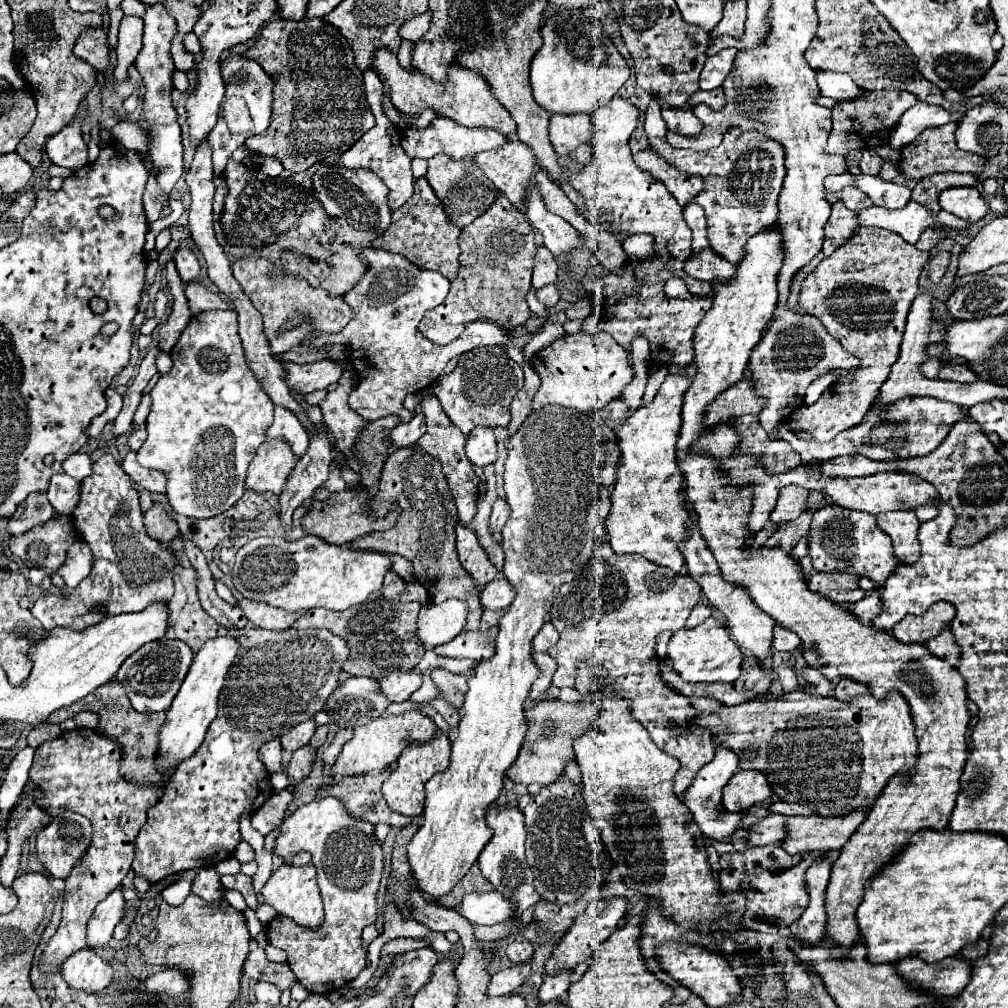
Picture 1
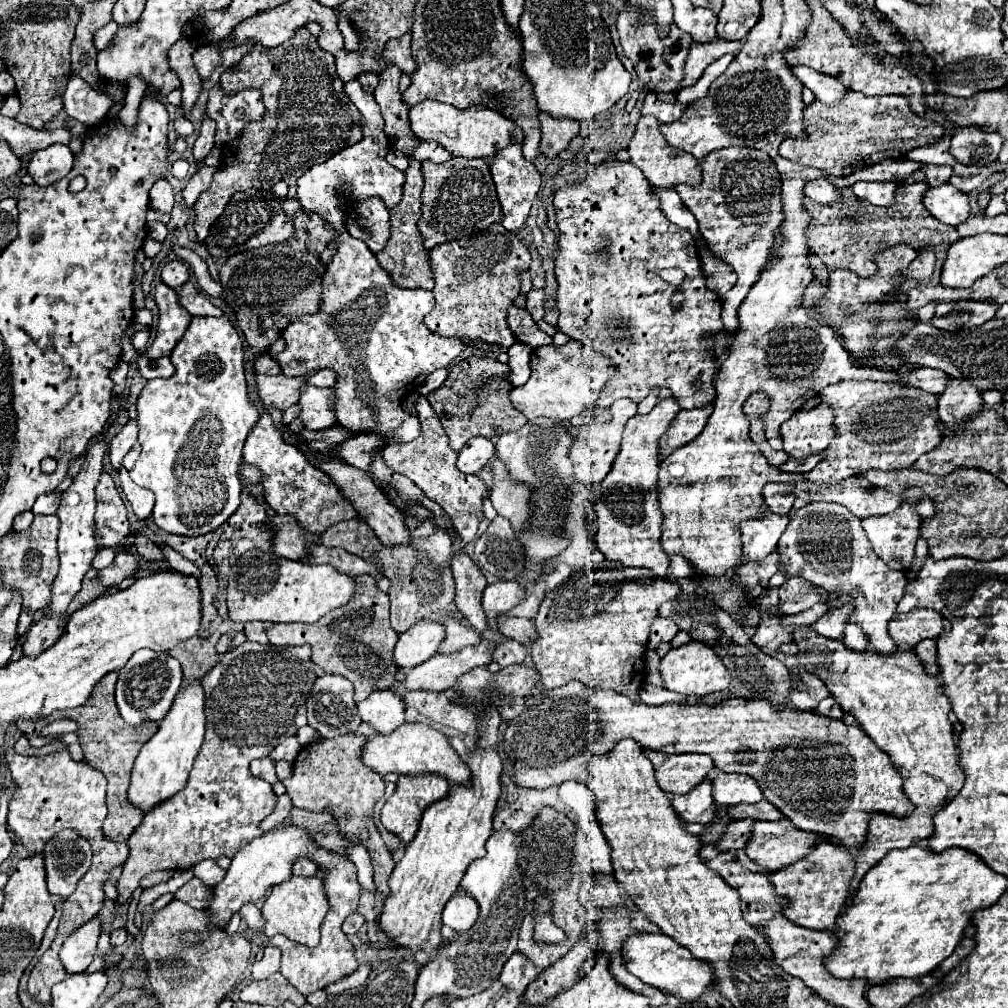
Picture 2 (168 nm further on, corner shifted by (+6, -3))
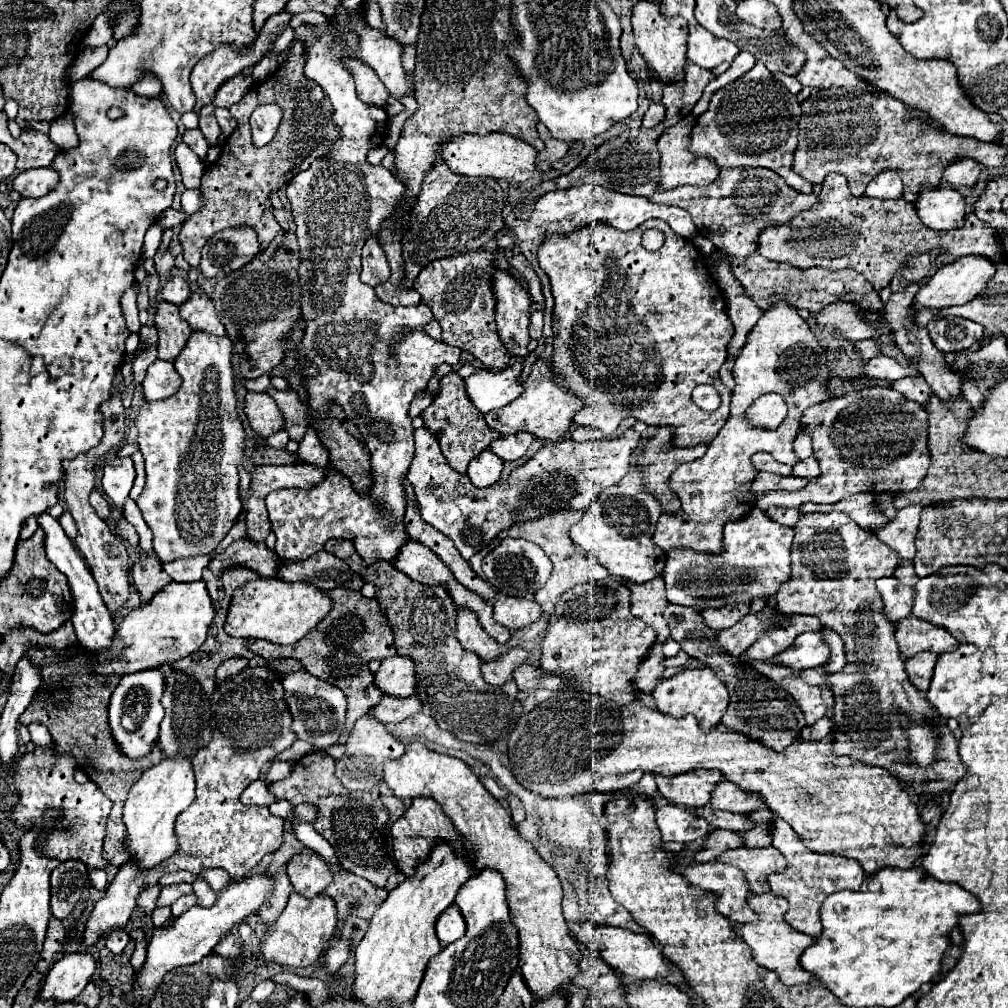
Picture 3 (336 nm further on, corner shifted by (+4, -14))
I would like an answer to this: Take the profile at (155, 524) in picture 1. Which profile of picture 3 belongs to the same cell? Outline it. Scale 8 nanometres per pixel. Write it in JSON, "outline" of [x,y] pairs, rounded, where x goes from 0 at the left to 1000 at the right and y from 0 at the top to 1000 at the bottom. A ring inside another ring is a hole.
{"outline":[[[148,550],[142,556],[138,556],[130,563],[130,571],[132,571],[132,581],[140,589],[142,597],[148,597],[150,591],[154,591],[160,583],[164,583],[170,577],[170,571],[164,569],[154,550]]]}

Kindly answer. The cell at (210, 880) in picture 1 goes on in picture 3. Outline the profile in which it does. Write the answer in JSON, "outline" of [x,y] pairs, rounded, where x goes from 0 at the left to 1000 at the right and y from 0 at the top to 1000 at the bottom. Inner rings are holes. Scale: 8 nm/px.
{"outline":[[[188,887],[188,889],[180,889],[180,891],[170,899],[170,903],[172,903],[172,909],[176,911],[176,909],[180,909],[182,905],[186,905],[186,903],[191,901],[191,899],[195,899],[195,889],[193,889],[193,887]]]}

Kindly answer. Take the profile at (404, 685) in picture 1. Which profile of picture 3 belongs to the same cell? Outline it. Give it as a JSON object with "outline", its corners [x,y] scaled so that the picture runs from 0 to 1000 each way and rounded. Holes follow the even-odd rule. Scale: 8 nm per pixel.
{"outline":[[[358,710],[346,726],[342,748],[332,758],[332,770],[342,778],[346,784],[366,784],[380,776],[380,756],[394,754],[402,746],[402,740],[372,712]]]}

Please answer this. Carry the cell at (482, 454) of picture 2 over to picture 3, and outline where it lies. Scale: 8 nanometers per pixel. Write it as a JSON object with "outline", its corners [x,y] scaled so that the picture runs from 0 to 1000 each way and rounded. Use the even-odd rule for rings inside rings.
{"outline":[[[481,446],[465,460],[463,472],[473,484],[483,484],[495,476],[497,466],[499,466],[499,456],[487,446]]]}

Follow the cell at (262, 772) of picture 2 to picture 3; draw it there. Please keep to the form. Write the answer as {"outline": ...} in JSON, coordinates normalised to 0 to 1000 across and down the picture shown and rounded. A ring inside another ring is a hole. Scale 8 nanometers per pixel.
{"outline":[[[309,746],[291,758],[291,766],[273,778],[253,774],[239,788],[241,798],[251,800],[269,800],[273,794],[285,794],[291,800],[299,796],[311,796],[316,800],[316,812],[313,813],[313,823],[330,839],[336,857],[354,869],[364,871],[374,881],[382,881],[384,871],[394,865],[388,845],[386,845],[386,806],[376,792],[376,782],[352,786],[344,784],[332,772],[332,754],[322,746]],[[269,784],[269,786],[267,786]],[[271,788],[271,790],[269,790]]]}

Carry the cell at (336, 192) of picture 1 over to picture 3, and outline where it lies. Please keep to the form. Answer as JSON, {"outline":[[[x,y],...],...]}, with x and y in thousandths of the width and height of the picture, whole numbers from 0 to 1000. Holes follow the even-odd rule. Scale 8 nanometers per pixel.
{"outline":[[[368,234],[364,238],[358,252],[360,252],[358,254],[358,258],[360,258],[358,280],[360,282],[366,282],[368,286],[372,286],[374,282],[380,282],[382,278],[386,278],[386,274],[388,274],[386,262],[382,258],[382,250],[380,250],[378,242],[374,240],[374,234]]]}

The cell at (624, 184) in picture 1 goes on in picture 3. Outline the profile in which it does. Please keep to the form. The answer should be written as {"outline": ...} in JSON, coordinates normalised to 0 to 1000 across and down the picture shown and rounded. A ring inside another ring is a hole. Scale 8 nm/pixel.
{"outline":[[[642,218],[626,230],[614,230],[594,222],[574,226],[563,234],[547,234],[535,244],[533,258],[535,266],[545,274],[551,296],[547,361],[553,371],[553,383],[576,393],[580,399],[570,419],[606,431],[624,415],[626,407],[632,407],[630,417],[644,423],[670,425],[668,440],[672,444],[703,440],[723,415],[725,387],[713,377],[713,365],[721,355],[721,341],[729,325],[721,312],[719,294],[701,266],[699,254],[684,238],[672,234],[662,220]],[[644,226],[654,226],[660,232],[660,242],[652,250],[642,250],[636,244],[636,232]],[[691,381],[711,383],[717,401],[709,409],[699,409],[686,397],[686,389]],[[596,391],[604,391],[604,397],[586,397]]]}

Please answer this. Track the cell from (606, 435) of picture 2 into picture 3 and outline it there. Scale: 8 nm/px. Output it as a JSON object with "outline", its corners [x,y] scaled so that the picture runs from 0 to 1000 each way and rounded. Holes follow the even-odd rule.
{"outline":[[[416,425],[412,427],[412,452],[404,476],[412,486],[418,514],[445,532],[457,552],[465,556],[477,544],[487,540],[495,528],[511,522],[509,518],[515,520],[531,516],[533,512],[541,512],[541,508],[551,508],[553,504],[582,506],[600,484],[614,480],[614,476],[624,468],[624,456],[632,438],[634,431],[626,425],[612,437],[584,437],[576,440],[568,437],[547,438],[519,462],[509,466],[505,476],[485,484],[473,484],[463,476],[463,472],[445,464],[434,435],[424,429],[424,425]]]}

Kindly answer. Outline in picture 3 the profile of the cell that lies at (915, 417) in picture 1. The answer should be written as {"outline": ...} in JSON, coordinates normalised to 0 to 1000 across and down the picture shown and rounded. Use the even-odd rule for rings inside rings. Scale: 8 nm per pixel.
{"outline":[[[872,383],[848,387],[834,395],[824,395],[824,397],[818,397],[814,401],[801,405],[795,413],[795,427],[799,427],[807,437],[807,452],[811,454],[814,462],[814,470],[795,486],[761,488],[755,496],[751,496],[751,502],[755,506],[761,506],[767,500],[777,502],[777,504],[793,505],[800,498],[828,500],[834,494],[842,490],[852,490],[852,488],[862,488],[870,492],[874,488],[894,490],[894,488],[910,486],[922,462],[920,413],[922,411],[918,409],[914,401],[898,397],[898,393],[894,393],[886,385],[872,385]]]}

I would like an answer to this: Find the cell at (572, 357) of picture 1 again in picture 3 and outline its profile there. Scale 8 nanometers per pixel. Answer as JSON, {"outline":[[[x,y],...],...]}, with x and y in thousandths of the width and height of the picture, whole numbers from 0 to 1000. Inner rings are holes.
{"outline":[[[533,357],[529,361],[529,367],[525,371],[525,375],[521,377],[521,389],[519,393],[515,393],[513,397],[509,397],[507,401],[489,407],[485,411],[481,411],[483,421],[497,429],[497,431],[513,431],[513,429],[525,429],[531,435],[537,437],[555,437],[566,423],[566,417],[570,413],[570,409],[578,403],[574,393],[566,393],[563,387],[555,385],[551,381],[551,371],[549,365],[543,363],[539,357]]]}

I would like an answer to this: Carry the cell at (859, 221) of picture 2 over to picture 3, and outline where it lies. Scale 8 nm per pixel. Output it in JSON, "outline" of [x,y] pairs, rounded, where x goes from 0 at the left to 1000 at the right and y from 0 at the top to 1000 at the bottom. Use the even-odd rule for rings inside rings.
{"outline":[[[822,173],[818,177],[811,204],[797,208],[787,218],[775,224],[759,226],[751,236],[751,250],[763,258],[783,260],[791,266],[848,266],[870,288],[876,288],[880,280],[884,280],[900,254],[924,248],[932,248],[934,252],[945,252],[949,256],[957,252],[973,252],[987,262],[997,256],[991,242],[987,246],[985,228],[981,230],[981,224],[973,220],[967,212],[961,212],[957,216],[955,226],[930,232],[912,218],[908,204],[904,200],[898,200],[896,196],[866,198],[860,194],[844,194],[834,173]]]}

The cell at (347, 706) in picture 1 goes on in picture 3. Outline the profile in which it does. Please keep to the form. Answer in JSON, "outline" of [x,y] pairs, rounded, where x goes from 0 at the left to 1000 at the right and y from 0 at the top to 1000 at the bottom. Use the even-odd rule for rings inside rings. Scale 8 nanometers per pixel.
{"outline":[[[285,667],[277,669],[279,679],[283,683],[283,698],[291,710],[291,726],[314,742],[326,742],[334,738],[336,728],[340,726],[342,706],[344,706],[344,692],[334,683],[322,675],[307,671],[305,667]]]}

